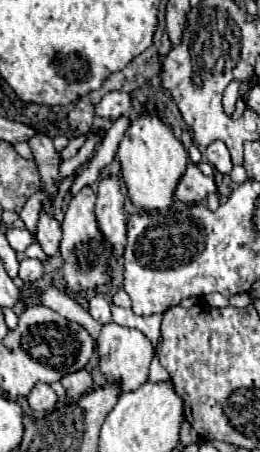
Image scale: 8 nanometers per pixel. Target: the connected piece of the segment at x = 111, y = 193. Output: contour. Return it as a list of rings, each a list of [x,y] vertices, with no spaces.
[[[107,175],[99,181],[97,189],[97,205],[95,215],[99,221],[99,229],[105,239],[111,243],[115,257],[123,255],[123,247],[127,243],[127,217],[123,211],[125,195],[121,193],[121,183],[117,175]]]

